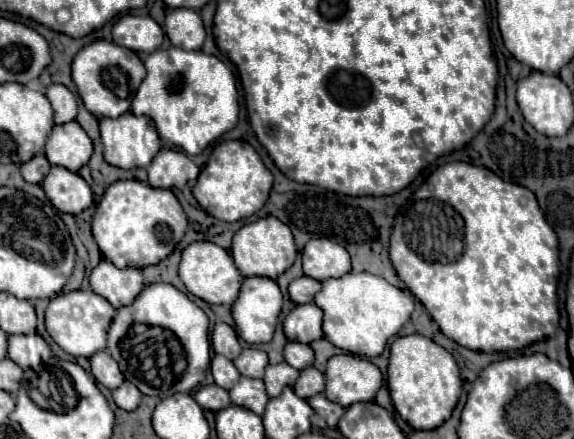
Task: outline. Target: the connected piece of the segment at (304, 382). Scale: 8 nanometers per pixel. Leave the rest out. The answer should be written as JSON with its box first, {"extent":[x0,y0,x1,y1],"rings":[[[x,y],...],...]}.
{"extent":[293,368,325,400],"rings":[[[305,368],[305,370],[301,370],[299,380],[295,382],[293,390],[295,390],[295,394],[297,394],[299,398],[307,400],[307,398],[311,398],[313,394],[319,394],[319,392],[325,390],[325,378],[323,378],[323,374],[321,374],[319,370],[315,370],[315,368]]]}

